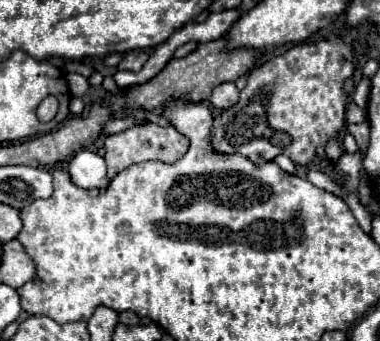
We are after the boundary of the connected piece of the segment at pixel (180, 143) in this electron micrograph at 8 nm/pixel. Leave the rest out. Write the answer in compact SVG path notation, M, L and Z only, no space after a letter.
M139 123L133 125L129 129L125 129L123 133L117 135L107 135L105 137L105 161L107 161L107 175L109 179L115 177L121 169L135 165L135 163L143 163L143 161L163 161L163 163L175 163L179 161L189 147L189 139L183 137L179 131L175 131L175 127L161 127L155 123Z

